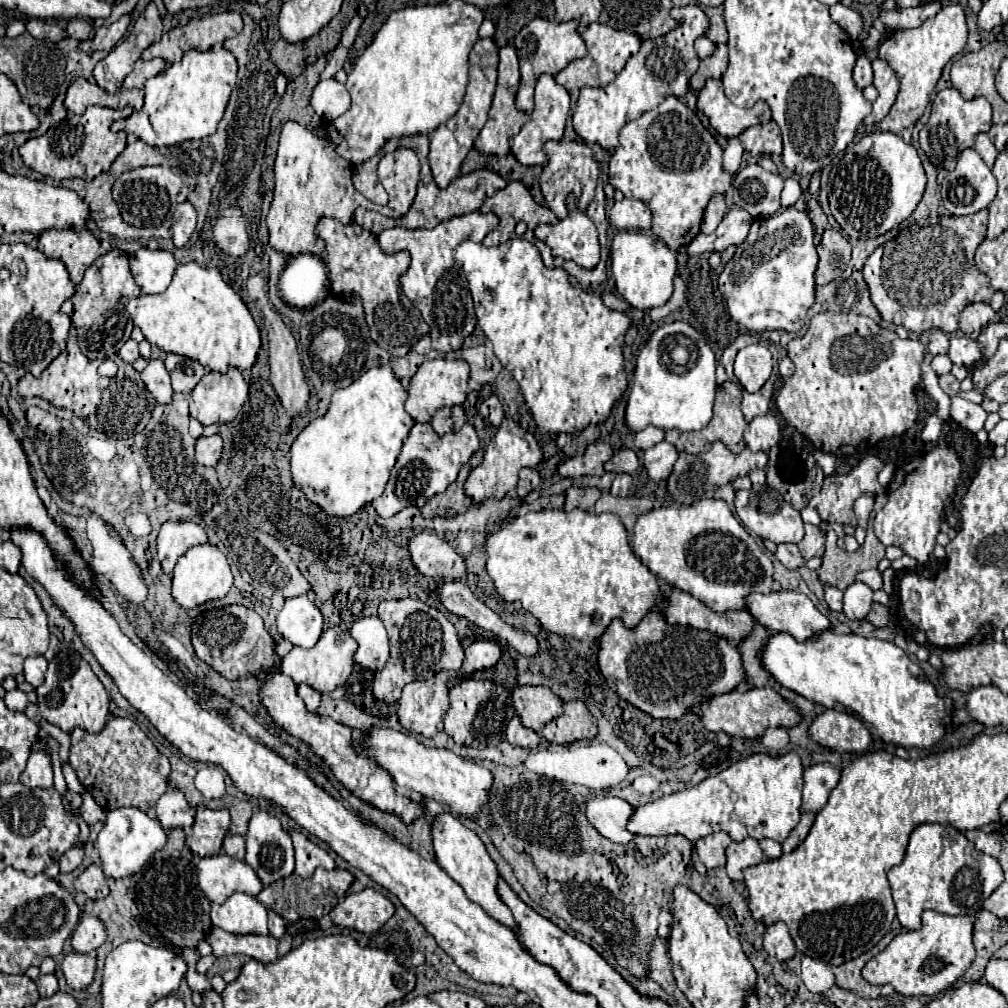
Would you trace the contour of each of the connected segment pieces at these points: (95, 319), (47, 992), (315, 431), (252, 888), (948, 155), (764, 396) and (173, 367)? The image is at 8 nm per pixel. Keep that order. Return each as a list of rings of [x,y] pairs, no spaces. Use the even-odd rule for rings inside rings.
[[[120,249],[108,251],[106,255],[96,259],[96,263],[84,273],[84,279],[80,281],[80,285],[76,287],[76,295],[72,297],[74,311],[70,313],[70,319],[78,331],[80,349],[88,359],[108,359],[114,353],[118,353],[120,347],[128,341],[134,323],[120,305],[120,299],[128,295],[140,295],[140,287],[134,283],[128,257]]]
[[[40,975],[36,985],[40,991],[40,997],[52,997],[58,991],[58,981],[54,975]]]
[[[372,367],[348,387],[336,389],[324,417],[310,421],[290,447],[294,485],[326,515],[350,517],[374,501],[390,477],[414,419],[404,411],[408,393],[390,367]]]
[[[226,853],[198,859],[196,863],[198,887],[212,903],[224,903],[232,893],[258,895],[262,883],[244,861],[236,861]]]
[[[944,89],[932,101],[930,119],[928,119],[926,127],[920,131],[920,147],[934,167],[952,171],[956,167],[958,155],[964,149],[972,147],[974,137],[982,131],[986,133],[990,129],[990,125],[992,125],[992,109],[984,97],[966,101],[960,97],[960,93],[956,89]]]
[[[774,369],[772,377],[764,383],[764,387],[752,395],[744,395],[742,399],[742,413],[744,419],[750,423],[754,417],[758,415],[766,415],[770,409],[770,401],[772,401],[772,391],[774,391],[774,379],[778,377],[778,369]]]
[[[174,353],[166,355],[164,365],[172,377],[172,389],[176,393],[190,393],[206,373],[206,369],[198,361],[192,361],[188,357],[174,355]]]

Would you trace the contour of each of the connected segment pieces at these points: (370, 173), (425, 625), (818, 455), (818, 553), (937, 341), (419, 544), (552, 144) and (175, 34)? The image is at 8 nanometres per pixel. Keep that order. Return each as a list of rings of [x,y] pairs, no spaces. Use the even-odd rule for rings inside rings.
[[[378,157],[366,161],[362,167],[356,167],[352,179],[354,179],[354,187],[366,199],[384,206],[388,202],[388,195],[380,181],[378,181],[378,177],[376,177],[376,163],[378,163]]]
[[[398,599],[382,601],[378,607],[378,617],[384,623],[390,637],[390,659],[388,665],[376,673],[372,689],[374,697],[384,703],[396,703],[400,691],[406,683],[416,679],[430,679],[442,669],[460,669],[464,661],[464,651],[452,621],[438,609],[430,607],[420,599]]]
[[[814,451],[814,459],[816,459],[816,463],[822,467],[824,475],[834,473],[834,461],[836,461],[834,455],[828,455],[828,453],[824,453],[824,451]]]
[[[806,523],[804,525],[804,539],[798,543],[798,549],[804,559],[810,557],[822,557],[824,551],[824,535],[816,525]]]
[[[932,331],[930,341],[928,341],[928,351],[932,355],[948,353],[948,335],[944,331]]]
[[[420,531],[410,539],[410,555],[422,575],[432,579],[466,579],[464,559],[438,535]]]
[[[548,141],[548,143],[544,145],[544,153],[548,155],[548,165],[544,167],[544,171],[542,171],[542,175],[540,175],[540,189],[542,189],[542,193],[544,193],[544,199],[546,199],[546,205],[548,205],[550,209],[552,209],[552,213],[554,213],[554,215],[556,215],[558,219],[564,219],[564,217],[568,215],[568,211],[566,211],[566,203],[564,203],[564,199],[566,199],[566,195],[570,195],[570,193],[574,193],[574,195],[576,195],[576,203],[578,203],[578,207],[580,207],[580,209],[584,209],[584,205],[586,205],[586,203],[590,203],[590,201],[594,199],[594,189],[596,188],[597,179],[599,175],[598,164],[597,161],[594,161],[594,157],[592,157],[592,151],[590,151],[590,147],[588,147],[586,143],[574,143],[574,141],[572,141],[572,143],[566,143],[566,141]],[[586,177],[596,177],[596,183],[594,183],[594,187],[592,187],[592,199],[582,199],[582,195],[584,195],[584,181],[582,181],[582,179],[586,179]]]
[[[226,11],[226,13],[192,18],[186,25],[174,27],[174,29],[170,29],[168,33],[164,33],[164,37],[160,39],[160,43],[154,43],[152,47],[148,47],[148,49],[142,53],[142,59],[148,61],[148,59],[160,57],[160,59],[164,59],[166,63],[178,63],[178,61],[184,57],[186,51],[190,51],[190,49],[208,51],[212,45],[216,45],[216,43],[222,45],[226,39],[236,37],[240,31],[242,31],[242,17],[240,13],[236,13],[236,11]]]

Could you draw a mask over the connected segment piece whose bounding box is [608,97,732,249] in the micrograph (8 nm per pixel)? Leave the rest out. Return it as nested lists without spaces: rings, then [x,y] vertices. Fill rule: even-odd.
[[[666,97],[656,109],[644,113],[640,119],[626,123],[620,131],[620,147],[610,159],[610,185],[620,189],[626,197],[646,201],[654,211],[652,233],[670,249],[688,245],[698,233],[704,209],[714,193],[726,193],[732,175],[722,169],[722,149],[716,139],[704,129],[694,111],[690,111],[678,97]]]

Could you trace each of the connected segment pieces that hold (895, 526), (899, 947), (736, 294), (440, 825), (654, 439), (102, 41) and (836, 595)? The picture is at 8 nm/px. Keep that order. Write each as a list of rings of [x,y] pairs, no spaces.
[[[944,443],[936,445],[926,455],[898,469],[894,481],[888,485],[888,503],[876,513],[874,519],[876,537],[884,545],[898,545],[906,555],[918,559],[918,563],[926,563],[932,557],[936,535],[940,533],[944,501],[954,491],[960,471],[960,459]]]
[[[924,911],[922,929],[896,935],[890,945],[874,955],[862,969],[862,977],[872,985],[892,985],[904,997],[938,995],[952,987],[974,961],[972,945],[974,917],[950,917],[936,911]]]
[[[788,207],[776,215],[754,219],[750,233],[744,243],[736,247],[734,257],[724,265],[718,277],[718,291],[722,293],[732,321],[748,331],[800,331],[804,325],[806,311],[814,305],[814,271],[818,265],[816,247],[812,243],[814,231],[808,215],[794,207]]]
[[[442,813],[434,821],[432,841],[434,841],[434,851],[436,851],[436,863],[464,889],[468,899],[478,903],[490,917],[494,917],[504,927],[512,927],[514,931],[518,931],[518,925],[516,925],[510,909],[504,905],[504,901],[500,899],[500,895],[496,891],[496,885],[498,885],[498,879],[500,879],[498,867],[490,859],[480,837],[474,831],[466,829],[460,823],[460,819],[456,819],[452,813]]]
[[[650,425],[650,427],[646,427],[646,429],[642,429],[642,431],[636,433],[636,437],[634,437],[634,445],[636,445],[638,449],[646,451],[646,449],[654,447],[663,440],[664,431],[658,429],[658,427],[654,427],[654,425]]]
[[[122,15],[112,25],[100,27],[96,31],[96,37],[90,43],[88,41],[82,41],[78,47],[82,51],[88,51],[88,53],[92,53],[92,51],[110,51],[124,37],[124,33],[128,29],[128,23],[130,23],[130,15]]]
[[[826,585],[826,603],[832,611],[842,611],[842,591],[838,587]]]

